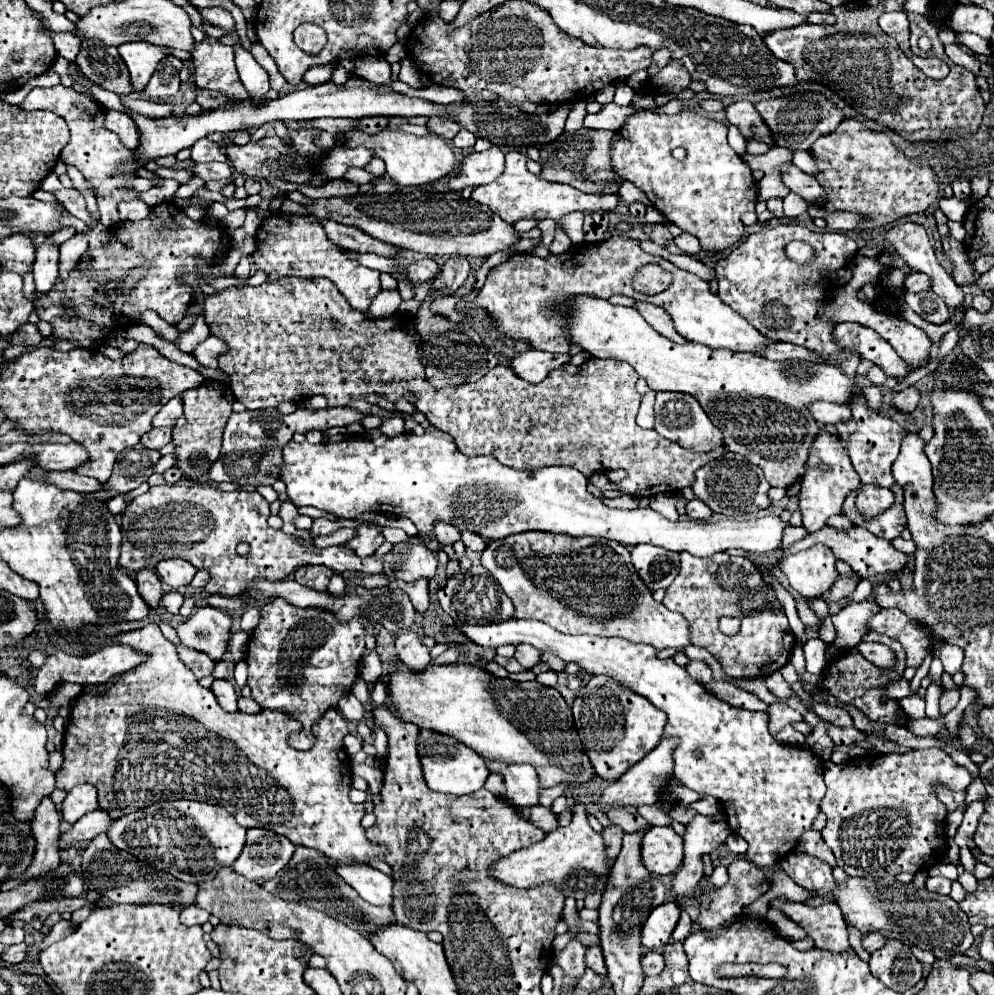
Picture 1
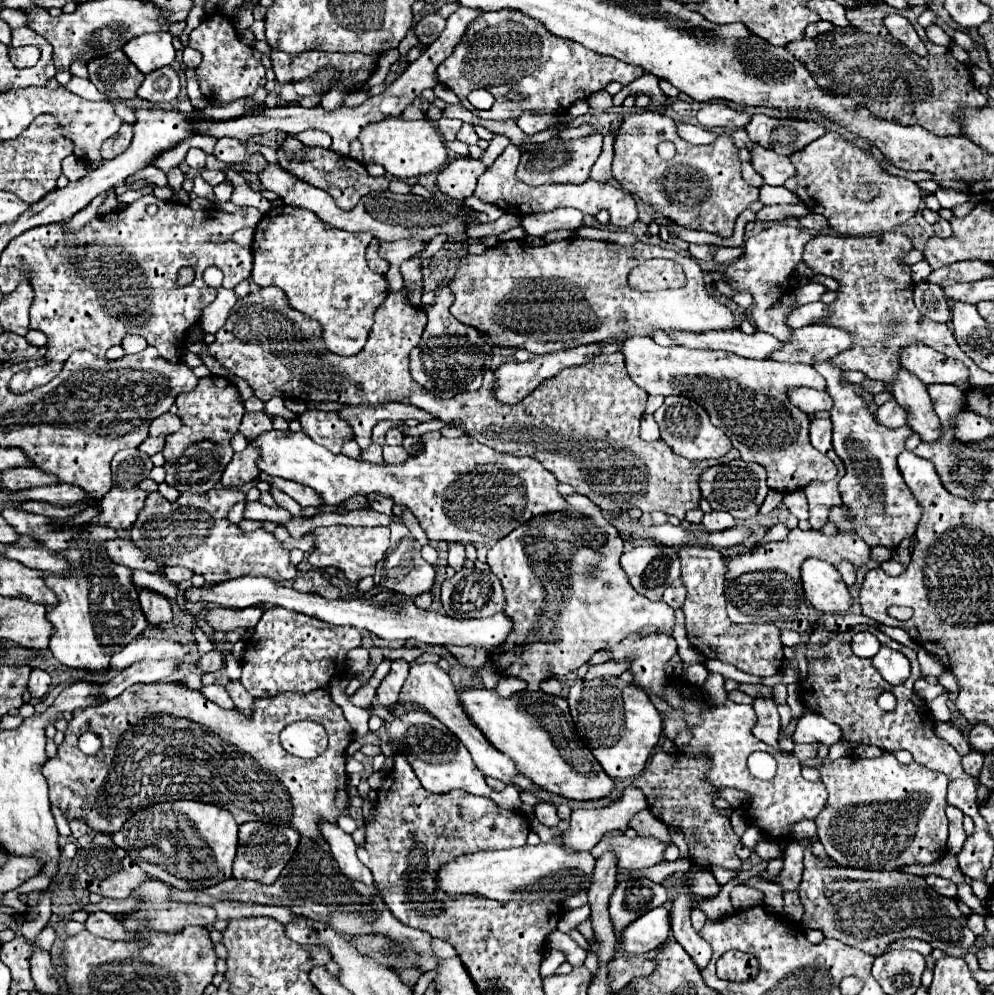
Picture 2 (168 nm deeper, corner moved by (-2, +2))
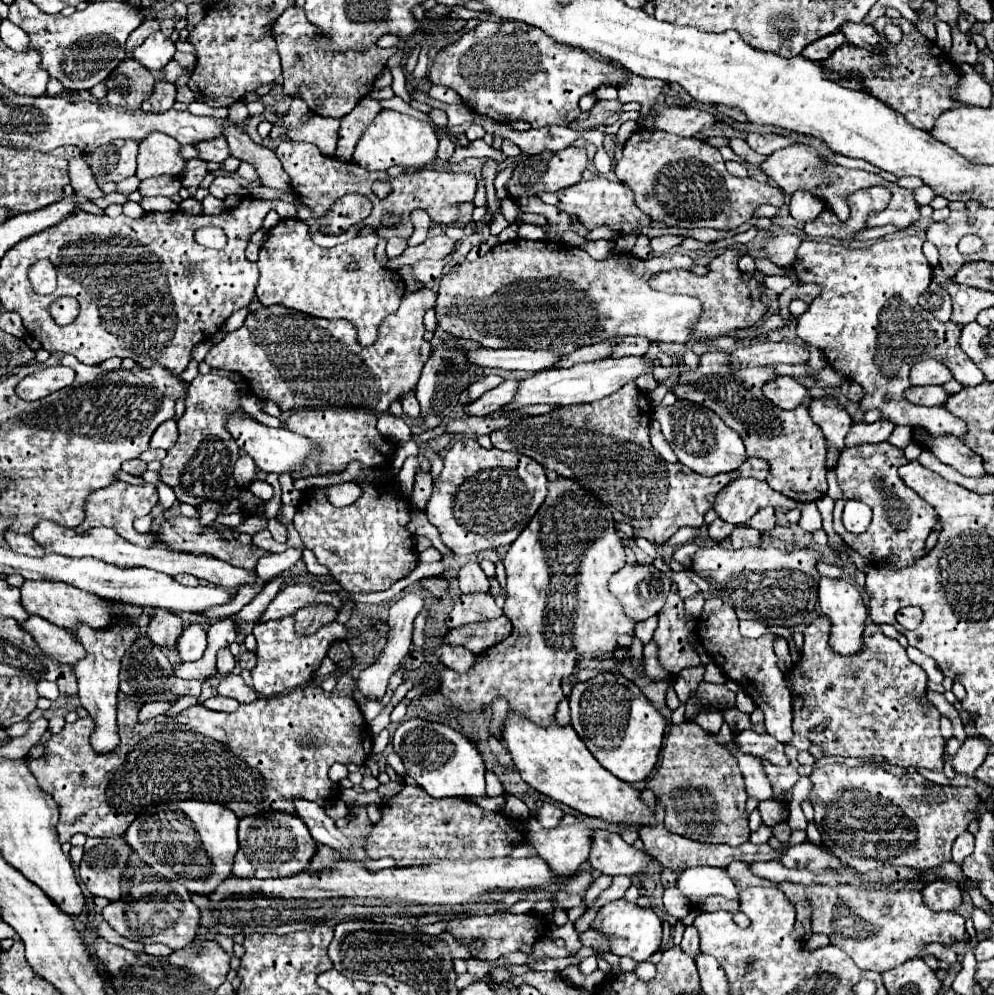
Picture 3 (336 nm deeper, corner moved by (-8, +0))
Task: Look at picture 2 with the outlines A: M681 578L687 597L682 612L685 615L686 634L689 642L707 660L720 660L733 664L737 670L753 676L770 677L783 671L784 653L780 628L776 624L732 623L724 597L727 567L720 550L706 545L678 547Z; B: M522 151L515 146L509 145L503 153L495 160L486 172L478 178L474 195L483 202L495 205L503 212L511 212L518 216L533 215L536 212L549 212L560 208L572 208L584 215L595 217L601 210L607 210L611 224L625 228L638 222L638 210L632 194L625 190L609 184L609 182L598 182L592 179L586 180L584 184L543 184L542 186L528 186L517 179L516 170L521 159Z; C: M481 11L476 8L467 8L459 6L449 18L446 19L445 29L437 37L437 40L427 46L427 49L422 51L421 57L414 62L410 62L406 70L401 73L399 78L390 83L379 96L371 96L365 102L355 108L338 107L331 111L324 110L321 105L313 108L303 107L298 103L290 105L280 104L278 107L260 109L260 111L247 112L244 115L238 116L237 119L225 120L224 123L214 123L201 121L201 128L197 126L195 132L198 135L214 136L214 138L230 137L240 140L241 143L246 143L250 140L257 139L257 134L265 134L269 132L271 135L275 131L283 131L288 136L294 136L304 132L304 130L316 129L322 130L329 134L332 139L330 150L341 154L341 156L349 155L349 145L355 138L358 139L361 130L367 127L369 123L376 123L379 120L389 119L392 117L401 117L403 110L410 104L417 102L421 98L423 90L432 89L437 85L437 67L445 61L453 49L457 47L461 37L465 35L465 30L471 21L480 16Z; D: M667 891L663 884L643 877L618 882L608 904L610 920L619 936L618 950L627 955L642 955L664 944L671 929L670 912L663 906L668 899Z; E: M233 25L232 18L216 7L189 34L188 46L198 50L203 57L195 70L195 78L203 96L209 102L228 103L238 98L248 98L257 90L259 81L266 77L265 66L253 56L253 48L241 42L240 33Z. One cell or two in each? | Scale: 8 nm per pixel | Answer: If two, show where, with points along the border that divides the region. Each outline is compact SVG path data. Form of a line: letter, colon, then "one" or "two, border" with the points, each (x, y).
A: one
B: one
C: one
D: two, border (662, 905), (653, 907), (644, 914), (639, 915), (619, 935)
E: one

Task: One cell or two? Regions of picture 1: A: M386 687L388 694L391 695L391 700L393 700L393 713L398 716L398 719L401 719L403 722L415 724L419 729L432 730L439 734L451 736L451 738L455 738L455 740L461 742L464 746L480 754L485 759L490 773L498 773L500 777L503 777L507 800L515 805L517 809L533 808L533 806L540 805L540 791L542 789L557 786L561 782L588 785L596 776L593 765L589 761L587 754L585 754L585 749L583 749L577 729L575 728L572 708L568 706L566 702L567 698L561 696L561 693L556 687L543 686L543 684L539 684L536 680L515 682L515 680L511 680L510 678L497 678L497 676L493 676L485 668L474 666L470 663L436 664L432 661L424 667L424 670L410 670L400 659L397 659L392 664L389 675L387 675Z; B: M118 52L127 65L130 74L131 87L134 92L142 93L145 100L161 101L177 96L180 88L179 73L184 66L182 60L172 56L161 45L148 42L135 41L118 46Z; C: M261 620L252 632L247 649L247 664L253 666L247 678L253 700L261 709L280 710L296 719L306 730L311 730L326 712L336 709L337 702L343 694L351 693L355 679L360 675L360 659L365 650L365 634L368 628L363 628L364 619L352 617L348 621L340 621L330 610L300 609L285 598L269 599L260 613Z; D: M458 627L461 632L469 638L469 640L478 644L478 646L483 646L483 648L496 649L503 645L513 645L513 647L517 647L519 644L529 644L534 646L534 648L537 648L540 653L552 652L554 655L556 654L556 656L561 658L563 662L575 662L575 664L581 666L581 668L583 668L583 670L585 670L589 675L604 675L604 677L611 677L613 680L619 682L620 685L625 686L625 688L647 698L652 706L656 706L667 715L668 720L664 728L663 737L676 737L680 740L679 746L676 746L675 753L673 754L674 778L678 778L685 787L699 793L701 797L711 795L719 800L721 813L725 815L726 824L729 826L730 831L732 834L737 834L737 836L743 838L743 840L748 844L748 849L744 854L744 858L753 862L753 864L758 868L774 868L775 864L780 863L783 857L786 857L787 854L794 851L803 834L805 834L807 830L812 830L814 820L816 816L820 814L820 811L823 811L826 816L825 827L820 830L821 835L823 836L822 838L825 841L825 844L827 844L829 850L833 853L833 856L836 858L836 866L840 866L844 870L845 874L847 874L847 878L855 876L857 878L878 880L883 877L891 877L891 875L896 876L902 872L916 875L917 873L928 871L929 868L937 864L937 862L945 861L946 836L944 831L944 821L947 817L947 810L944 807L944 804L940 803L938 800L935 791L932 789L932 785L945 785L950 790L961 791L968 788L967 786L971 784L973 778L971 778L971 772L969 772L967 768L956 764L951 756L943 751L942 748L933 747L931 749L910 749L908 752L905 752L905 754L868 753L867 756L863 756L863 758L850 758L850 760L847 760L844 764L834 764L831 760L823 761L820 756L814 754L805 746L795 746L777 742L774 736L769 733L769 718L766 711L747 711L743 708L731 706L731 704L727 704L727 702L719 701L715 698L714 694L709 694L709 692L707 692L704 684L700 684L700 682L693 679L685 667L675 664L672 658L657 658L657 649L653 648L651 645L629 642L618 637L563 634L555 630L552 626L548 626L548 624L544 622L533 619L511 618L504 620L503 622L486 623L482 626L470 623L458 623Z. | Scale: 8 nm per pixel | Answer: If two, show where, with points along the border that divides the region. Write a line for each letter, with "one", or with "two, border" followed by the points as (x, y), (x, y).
A: two, border (485, 760), (528, 763), (538, 775), (542, 788)
B: two, border (168, 53), (154, 67), (148, 82), (142, 89), (142, 93)
C: one
D: two, border (824, 761), (822, 764), (822, 776), (825, 791), (819, 802), (820, 810)

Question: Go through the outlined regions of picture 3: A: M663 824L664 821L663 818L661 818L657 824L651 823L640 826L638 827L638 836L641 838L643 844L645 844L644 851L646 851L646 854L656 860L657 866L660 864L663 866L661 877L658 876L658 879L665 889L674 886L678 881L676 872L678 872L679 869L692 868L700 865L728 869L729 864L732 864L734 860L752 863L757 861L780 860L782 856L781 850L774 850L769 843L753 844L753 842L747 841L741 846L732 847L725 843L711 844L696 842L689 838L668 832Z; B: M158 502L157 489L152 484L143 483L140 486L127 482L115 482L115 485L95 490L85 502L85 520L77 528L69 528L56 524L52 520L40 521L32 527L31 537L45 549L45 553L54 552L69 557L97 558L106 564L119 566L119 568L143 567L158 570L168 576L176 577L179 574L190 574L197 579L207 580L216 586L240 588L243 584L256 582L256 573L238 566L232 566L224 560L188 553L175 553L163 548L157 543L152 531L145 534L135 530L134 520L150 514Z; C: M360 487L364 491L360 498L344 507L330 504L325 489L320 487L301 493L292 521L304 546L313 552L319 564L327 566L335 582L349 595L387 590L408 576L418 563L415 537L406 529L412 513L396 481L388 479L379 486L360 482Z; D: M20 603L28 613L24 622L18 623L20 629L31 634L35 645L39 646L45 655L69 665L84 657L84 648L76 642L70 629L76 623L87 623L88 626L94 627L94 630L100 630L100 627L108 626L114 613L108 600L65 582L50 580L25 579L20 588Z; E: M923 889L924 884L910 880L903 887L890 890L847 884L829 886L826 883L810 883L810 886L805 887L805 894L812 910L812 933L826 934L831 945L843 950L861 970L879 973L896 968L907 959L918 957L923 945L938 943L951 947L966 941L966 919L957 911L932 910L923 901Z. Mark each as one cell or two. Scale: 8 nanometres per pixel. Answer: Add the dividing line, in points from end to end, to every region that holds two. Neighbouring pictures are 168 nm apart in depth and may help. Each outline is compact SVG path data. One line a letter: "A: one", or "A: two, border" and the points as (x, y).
A: one
B: two, border (77, 528), (81, 532), (90, 527), (108, 526), (137, 545), (149, 546), (155, 543)
C: one
D: two, border (28, 615), (30, 613), (41, 615), (56, 625), (69, 630)
E: one

